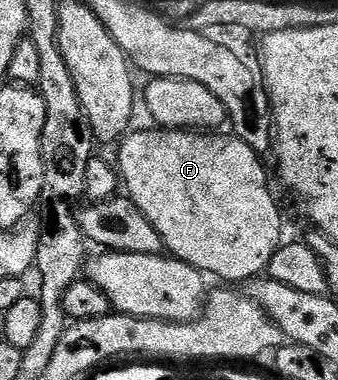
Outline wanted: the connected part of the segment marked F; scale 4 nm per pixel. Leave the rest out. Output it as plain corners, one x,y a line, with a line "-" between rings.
134,130
126,135
116,148
115,163
124,194
137,206
139,213
155,225
155,233
159,233
164,250
206,276
226,279
229,285
241,285
258,278
283,242
281,211
269,192
262,156
232,133
152,130

